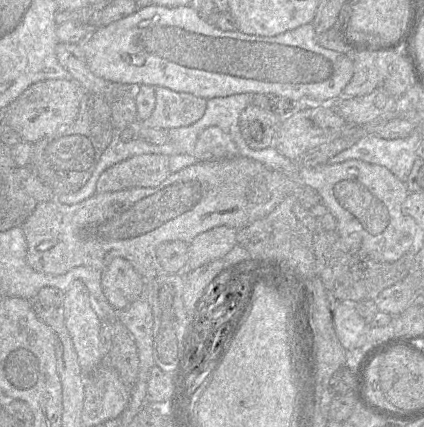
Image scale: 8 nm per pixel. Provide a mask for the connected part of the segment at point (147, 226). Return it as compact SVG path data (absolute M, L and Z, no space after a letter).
M237 156L231 159L198 161L170 173L156 187L96 193L72 205L62 204L57 199L39 202L21 226L27 241L26 262L39 273L62 275L79 266L103 271L114 258L121 257L129 261L143 279L150 281L161 273L156 257L156 250L161 244L172 241L189 244L199 234L218 226L240 230L269 215L289 195L297 195L300 186L303 185L296 178L267 168L250 158Z

